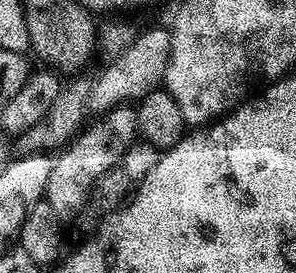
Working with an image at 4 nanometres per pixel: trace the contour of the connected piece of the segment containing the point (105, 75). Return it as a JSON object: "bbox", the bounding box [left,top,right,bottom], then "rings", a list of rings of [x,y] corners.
{"bbox":[90,26,172,112],"rings":[[[156,26],[153,30],[148,30],[145,34],[140,34],[136,39],[134,38],[113,57],[117,58],[101,72],[100,76],[95,77],[90,92],[90,100],[95,109],[98,108],[97,111],[103,112],[111,110],[113,106],[135,103],[163,83],[172,47],[171,29],[164,27],[163,30],[162,27]]]}

